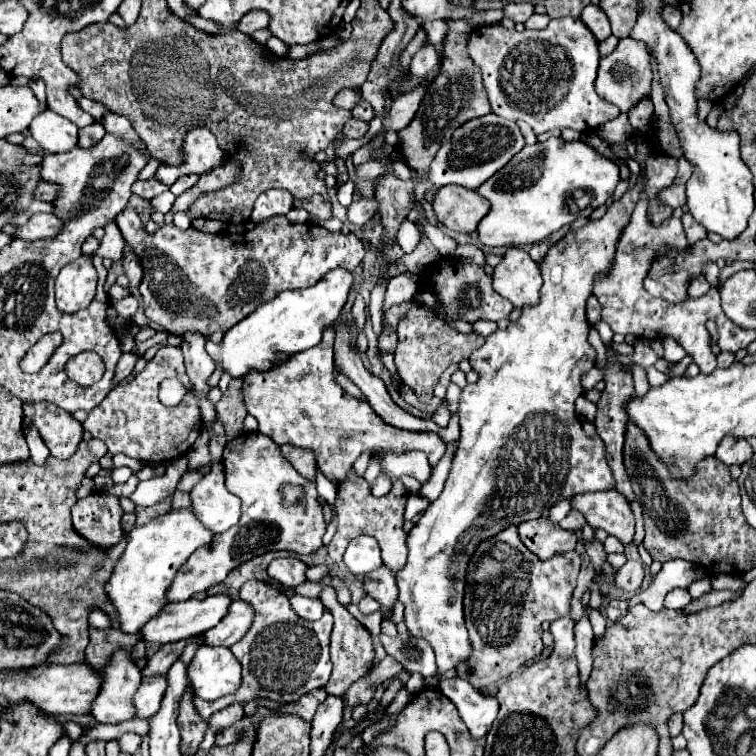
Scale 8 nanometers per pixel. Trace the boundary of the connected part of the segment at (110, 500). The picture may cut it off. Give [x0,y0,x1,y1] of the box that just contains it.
[72,493,124,549]

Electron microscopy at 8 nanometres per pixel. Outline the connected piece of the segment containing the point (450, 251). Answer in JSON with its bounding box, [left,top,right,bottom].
[423,226,457,258]

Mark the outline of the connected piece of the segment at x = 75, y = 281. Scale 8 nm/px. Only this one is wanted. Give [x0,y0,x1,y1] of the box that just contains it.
[56,255,96,313]

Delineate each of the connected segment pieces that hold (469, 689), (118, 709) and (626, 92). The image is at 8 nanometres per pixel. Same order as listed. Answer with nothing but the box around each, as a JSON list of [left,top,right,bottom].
[[440,677,496,739],[92,649,142,723],[594,37,652,113]]

